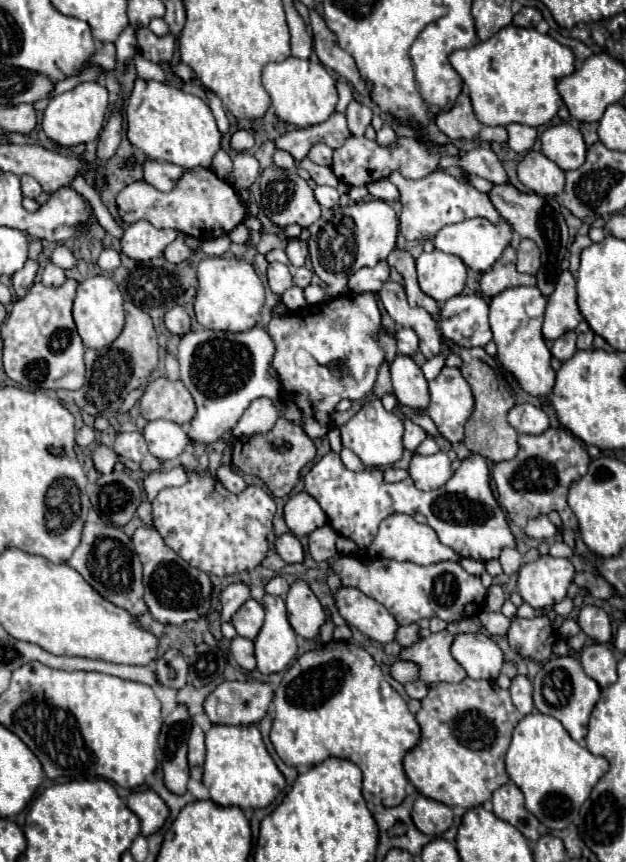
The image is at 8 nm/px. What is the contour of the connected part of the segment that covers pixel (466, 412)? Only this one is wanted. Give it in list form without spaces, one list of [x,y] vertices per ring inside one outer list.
[[[444,366],[436,380],[428,382],[430,402],[426,414],[434,420],[438,432],[452,444],[464,440],[464,424],[474,412],[474,396],[470,384],[458,368]]]

